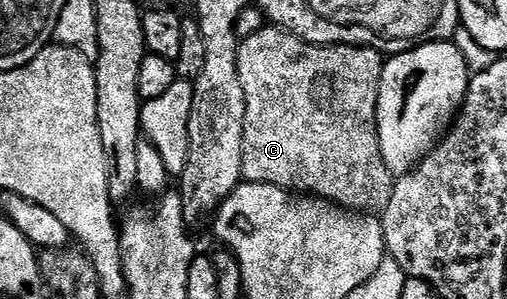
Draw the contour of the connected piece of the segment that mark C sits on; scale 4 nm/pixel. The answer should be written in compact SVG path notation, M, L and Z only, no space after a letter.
M283 29L248 32L239 41L237 55L237 71L245 95L243 181L265 183L296 195L322 197L353 213L382 214L395 189L381 155L375 122L384 60L384 54L359 45L306 45Z

